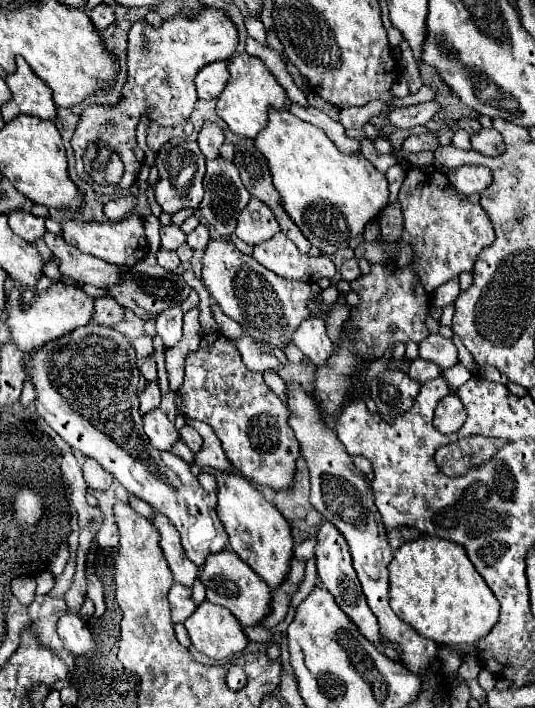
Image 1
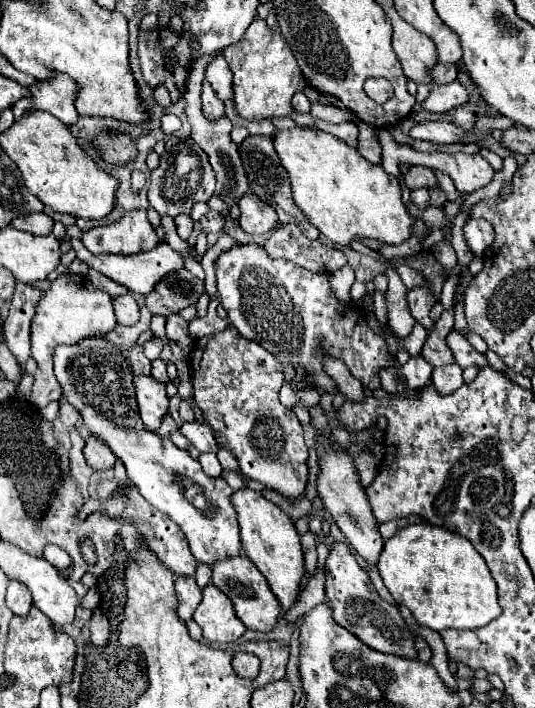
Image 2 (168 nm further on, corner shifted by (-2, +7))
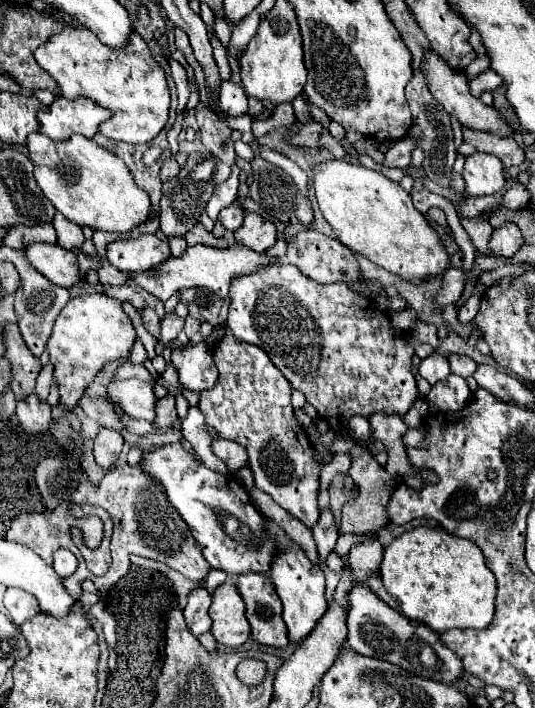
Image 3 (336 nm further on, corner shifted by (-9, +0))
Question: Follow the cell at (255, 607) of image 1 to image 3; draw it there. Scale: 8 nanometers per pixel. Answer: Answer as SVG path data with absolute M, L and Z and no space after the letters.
M237 575L235 585L247 607L245 615L251 625L251 637L261 645L285 647L289 639L281 619L281 599L275 593L269 575Z

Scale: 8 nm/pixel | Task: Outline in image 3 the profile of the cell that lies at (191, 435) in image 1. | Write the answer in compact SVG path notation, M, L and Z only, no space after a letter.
M217 437L217 439L213 439L211 449L213 449L213 453L229 467L231 473L237 471L239 467L243 467L243 465L247 463L247 453L245 453L245 449L243 449L241 445L237 445L237 443L233 443L233 441L227 441L227 439Z

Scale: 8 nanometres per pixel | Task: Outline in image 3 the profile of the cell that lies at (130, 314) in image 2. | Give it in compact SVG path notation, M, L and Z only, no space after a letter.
M143 307L143 309L139 309L139 315L141 315L141 321L143 321L145 329L147 329L153 337L159 339L159 317L157 317L157 313L155 313L151 307Z

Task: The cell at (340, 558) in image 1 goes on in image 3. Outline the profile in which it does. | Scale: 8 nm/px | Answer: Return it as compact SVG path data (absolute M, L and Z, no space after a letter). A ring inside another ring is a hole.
M353 581L351 587L349 587L349 593L347 593L347 599L349 599L349 607L347 607L347 645L353 651L359 651L361 655L375 657L375 659L381 659L381 661L389 661L393 665L399 665L399 667L411 671L417 677L431 679L431 681L441 681L441 683L449 683L449 685L453 685L453 681L463 673L463 665L461 665L459 657L451 649L441 645L437 633L433 633L423 623L415 623L415 621L407 619L405 615L401 615L399 611L391 609L385 601L381 601L367 587L365 581ZM427 645L437 655L437 661L439 661L437 669L429 669L419 661L419 653Z

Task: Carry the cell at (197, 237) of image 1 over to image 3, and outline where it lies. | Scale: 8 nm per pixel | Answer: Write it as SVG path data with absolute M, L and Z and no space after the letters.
M237 203L225 207L225 209L219 213L219 223L221 223L227 231L237 231L237 227L241 227L241 223L243 223L243 209L241 209Z

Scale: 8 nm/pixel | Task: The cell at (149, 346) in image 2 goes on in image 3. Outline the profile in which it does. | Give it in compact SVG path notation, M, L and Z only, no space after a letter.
M175 313L173 315L165 315L165 319L161 321L161 339L159 339L161 345L167 347L177 337L181 327L183 327L183 319L179 319Z

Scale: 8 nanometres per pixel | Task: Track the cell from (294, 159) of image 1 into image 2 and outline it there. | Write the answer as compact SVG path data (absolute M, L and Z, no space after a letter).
M310 128L278 130L274 148L290 174L294 202L330 242L350 246L356 238L374 238L384 244L402 244L412 236L414 218L402 202L400 184L380 164L370 164L336 136Z

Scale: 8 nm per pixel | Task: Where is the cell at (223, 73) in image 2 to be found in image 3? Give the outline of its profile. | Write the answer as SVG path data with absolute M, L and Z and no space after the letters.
M227 79L227 81L221 83L219 105L221 105L223 113L227 113L229 117L245 115L245 111L247 111L247 95L241 89L241 85L237 85L233 79Z

